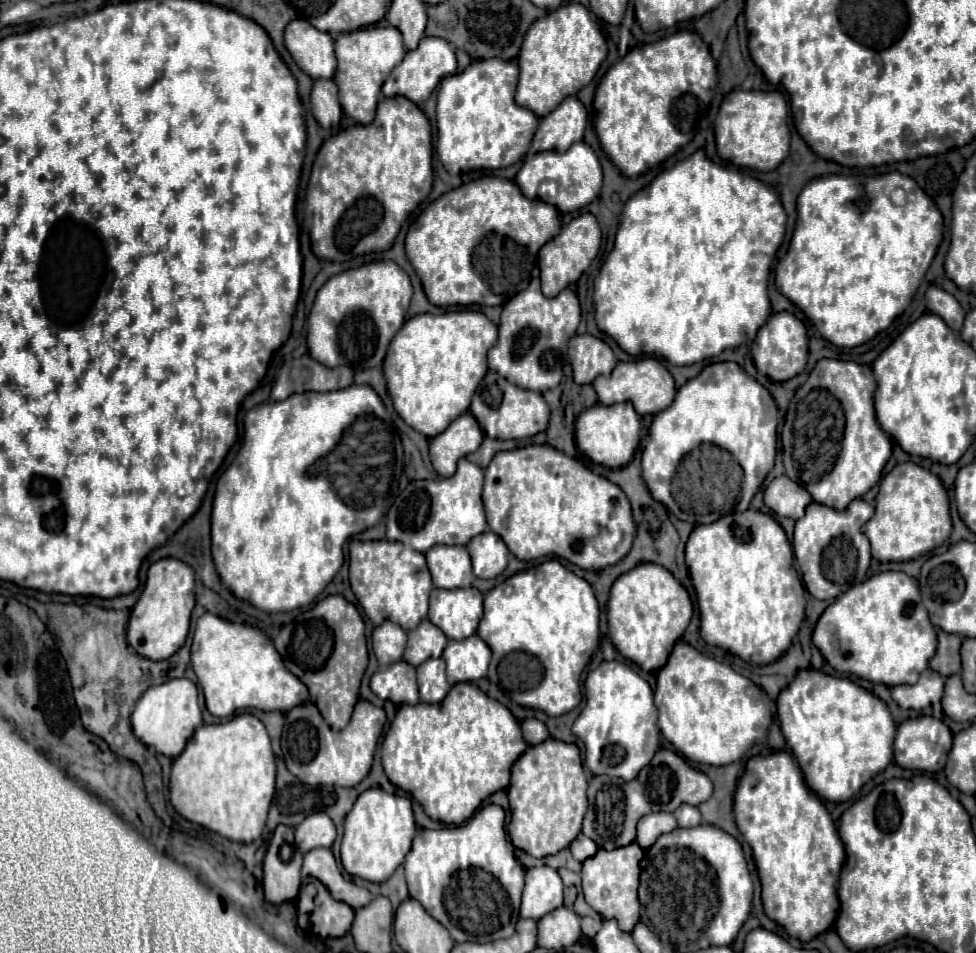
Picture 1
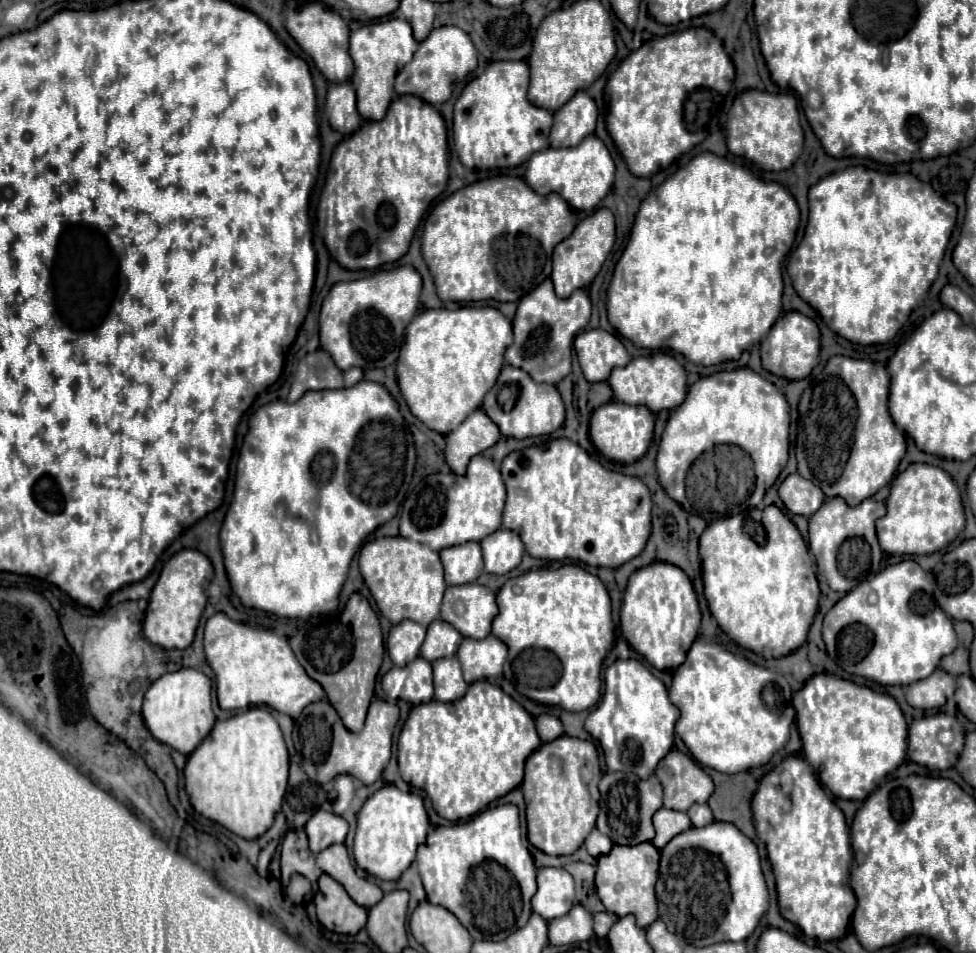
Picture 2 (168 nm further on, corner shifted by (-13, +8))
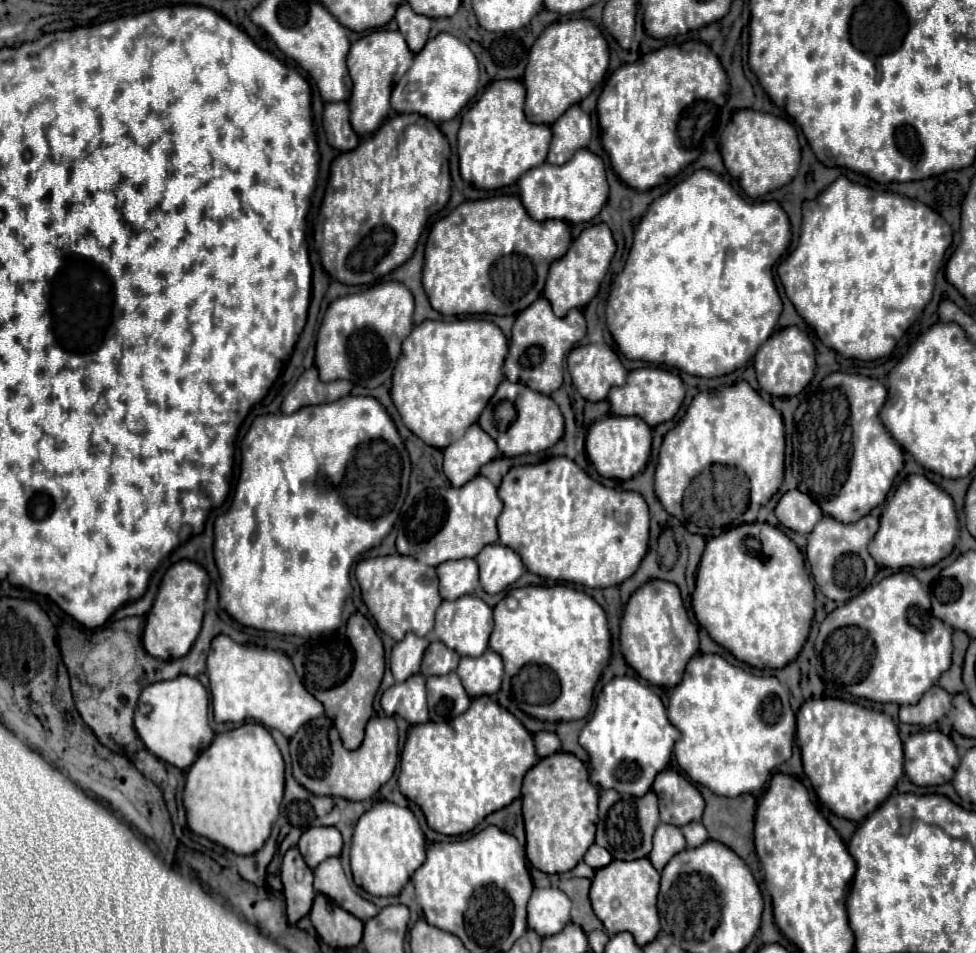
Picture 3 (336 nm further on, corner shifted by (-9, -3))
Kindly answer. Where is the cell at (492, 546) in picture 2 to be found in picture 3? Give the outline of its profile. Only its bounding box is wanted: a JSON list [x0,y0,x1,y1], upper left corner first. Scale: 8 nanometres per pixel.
[475,544,525,594]

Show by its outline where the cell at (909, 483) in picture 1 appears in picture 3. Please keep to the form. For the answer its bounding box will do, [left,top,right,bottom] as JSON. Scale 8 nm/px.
[869,474,959,568]

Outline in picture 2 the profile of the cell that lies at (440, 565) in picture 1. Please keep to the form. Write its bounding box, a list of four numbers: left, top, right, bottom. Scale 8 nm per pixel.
[441,541,483,585]

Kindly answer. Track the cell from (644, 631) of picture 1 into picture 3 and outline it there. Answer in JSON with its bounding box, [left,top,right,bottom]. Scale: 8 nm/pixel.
[621,580,699,688]

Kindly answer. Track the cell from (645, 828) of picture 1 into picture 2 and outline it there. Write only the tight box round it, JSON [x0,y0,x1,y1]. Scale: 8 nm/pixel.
[653,807,691,849]

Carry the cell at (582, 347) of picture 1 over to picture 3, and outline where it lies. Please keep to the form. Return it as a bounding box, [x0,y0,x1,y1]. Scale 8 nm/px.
[567,344,627,400]

